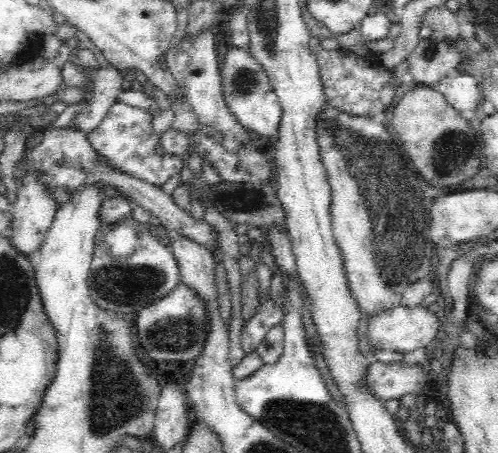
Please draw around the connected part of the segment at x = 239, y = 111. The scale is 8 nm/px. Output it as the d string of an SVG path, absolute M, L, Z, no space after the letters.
M228 48L224 61L219 69L221 85L226 106L234 115L238 124L250 134L271 138L278 138L278 126L282 122L282 107L270 85L270 79L262 65L250 54L248 48Z

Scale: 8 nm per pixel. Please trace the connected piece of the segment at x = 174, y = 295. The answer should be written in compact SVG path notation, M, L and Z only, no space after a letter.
M180 283L166 296L141 308L133 317L138 341L152 360L158 362L188 362L202 353L208 338L204 299L189 286Z

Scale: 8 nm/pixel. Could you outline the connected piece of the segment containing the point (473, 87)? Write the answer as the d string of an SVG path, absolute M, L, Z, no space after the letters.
M465 72L441 78L434 86L467 121L475 118L474 110L479 106L481 98L480 88L480 84Z

